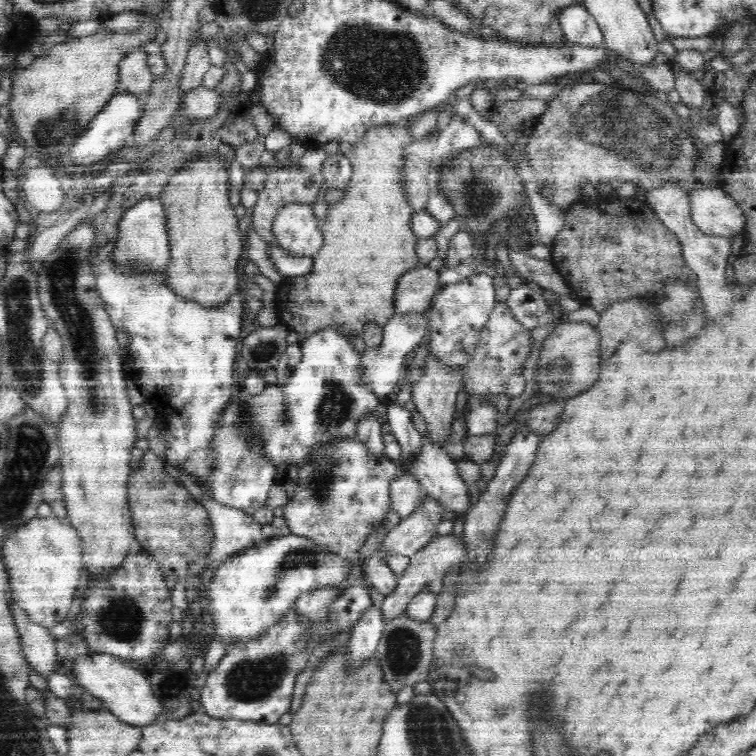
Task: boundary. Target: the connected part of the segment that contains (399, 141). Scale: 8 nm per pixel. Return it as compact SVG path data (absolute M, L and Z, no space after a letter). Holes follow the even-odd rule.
M404 123L371 126L359 143L353 146L348 161L352 163L352 175L344 189L343 198L330 205L326 218L319 221L323 233L323 245L313 255L312 270L296 277L284 277L276 290L278 320L296 332L298 344L324 329L334 329L341 336L362 334L366 323L383 327L394 316L396 308L395 292L399 278L408 270L419 266L415 253L418 238L410 228L410 220L415 213L406 197L402 185L407 147L414 140L410 129ZM350 284L356 290L332 290Z

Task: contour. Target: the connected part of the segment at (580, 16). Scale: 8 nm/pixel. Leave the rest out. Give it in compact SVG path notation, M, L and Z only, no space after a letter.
M583 4L572 5L562 10L560 16L564 39L567 40L568 44L584 47L602 45L603 32Z

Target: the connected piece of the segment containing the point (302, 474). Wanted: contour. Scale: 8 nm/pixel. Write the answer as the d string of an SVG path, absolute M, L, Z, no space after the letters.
M358 439L348 442L336 440L322 454L310 454L310 460L298 471L297 484L293 484L294 496L290 497L284 507L284 532L313 540L320 548L333 552L335 556L343 556L352 566L356 564L364 542L378 526L381 526L386 514L391 509L389 493L390 483L402 472L400 463L391 461L387 456L372 456L364 443Z

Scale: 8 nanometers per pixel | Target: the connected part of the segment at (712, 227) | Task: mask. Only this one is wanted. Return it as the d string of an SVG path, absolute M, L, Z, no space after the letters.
M720 186L691 191L690 214L693 223L708 236L738 236L744 233L743 210Z

